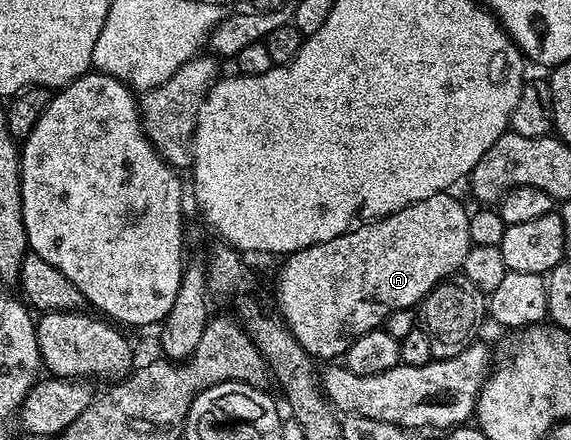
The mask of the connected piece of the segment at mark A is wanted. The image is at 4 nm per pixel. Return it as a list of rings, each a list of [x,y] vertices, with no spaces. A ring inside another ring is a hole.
[[[447,191],[429,195],[429,199],[413,203],[388,217],[360,223],[337,239],[299,249],[284,260],[287,262],[280,267],[279,278],[275,281],[278,316],[312,359],[342,358],[365,331],[380,328],[393,311],[418,306],[433,286],[462,270],[465,255],[472,246],[469,209],[451,195]]]

